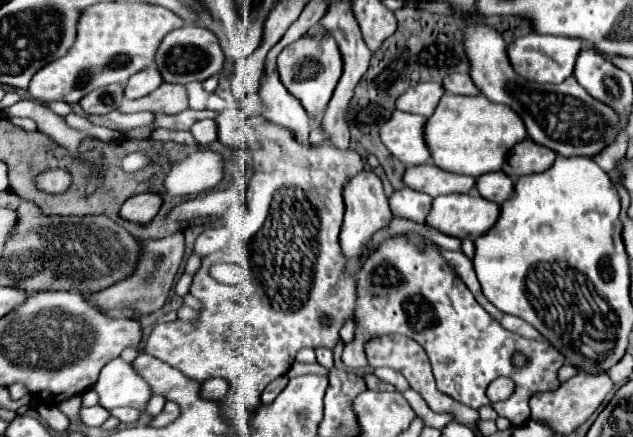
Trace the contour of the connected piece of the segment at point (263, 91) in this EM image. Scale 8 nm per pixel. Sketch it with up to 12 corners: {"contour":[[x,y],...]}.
{"contour":[[278,71],[260,81],[262,115],[308,141],[310,119]]}

